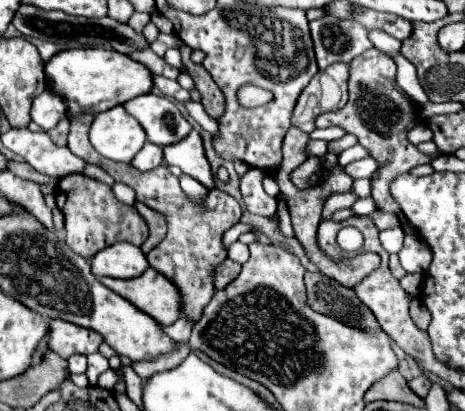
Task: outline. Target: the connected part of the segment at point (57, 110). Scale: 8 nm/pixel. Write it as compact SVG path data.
M44 90L40 96L36 96L30 116L32 116L32 122L42 126L44 130L50 130L58 124L60 118L66 116L66 104L56 92Z

